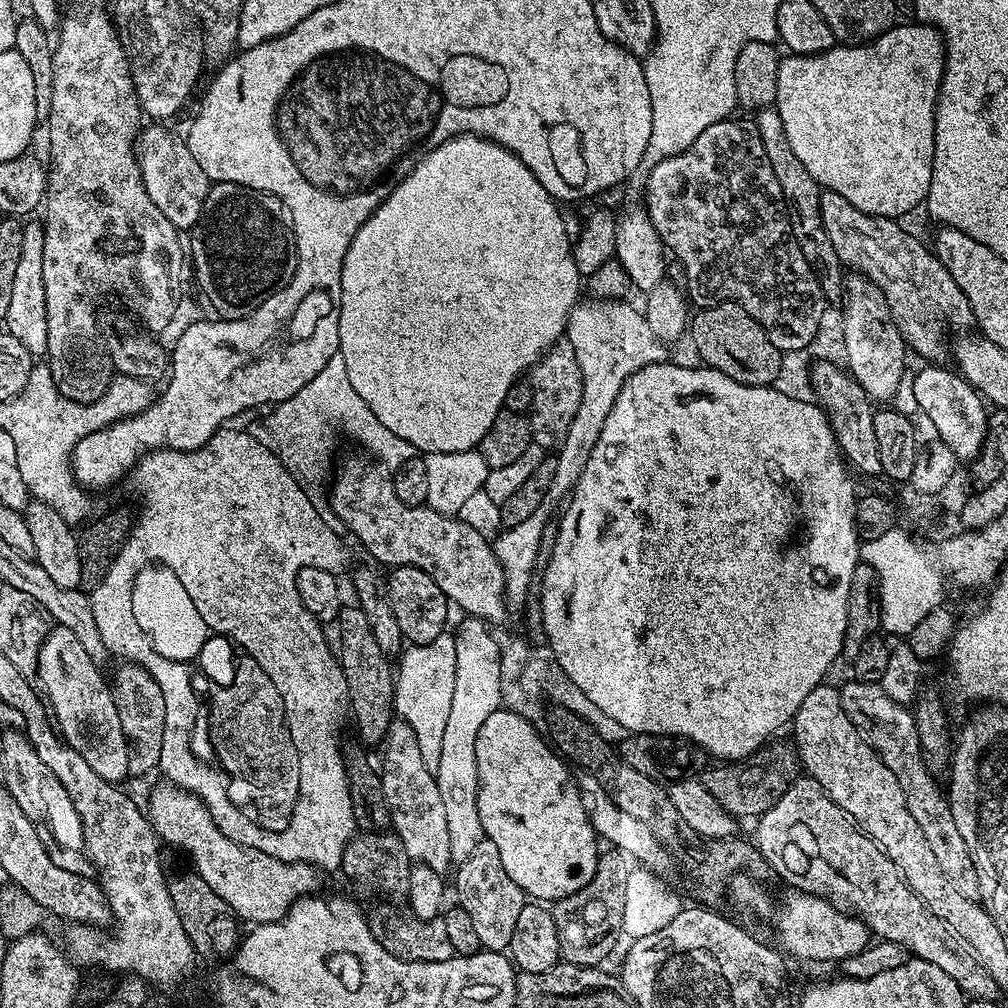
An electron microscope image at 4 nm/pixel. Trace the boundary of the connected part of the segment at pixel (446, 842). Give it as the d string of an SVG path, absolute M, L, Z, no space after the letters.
M393 719L388 735L383 741L384 764L379 765L380 781L390 810L391 831L402 842L409 861L430 866L441 874L453 867L450 854L450 829L446 827L446 809L442 794L438 794L438 782L433 769L426 766L420 753L420 744L414 730L406 721Z

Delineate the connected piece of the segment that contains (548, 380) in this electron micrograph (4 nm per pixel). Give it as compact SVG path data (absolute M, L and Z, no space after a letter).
M558 342L541 356L540 361L530 369L532 409L527 418L532 431L532 442L545 450L556 450L566 438L570 422L582 401L583 378L575 360L574 350L567 342Z

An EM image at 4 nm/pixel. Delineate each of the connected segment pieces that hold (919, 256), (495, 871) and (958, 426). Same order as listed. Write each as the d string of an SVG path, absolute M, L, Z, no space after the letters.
M821 191L820 194L820 214L822 216L822 226L826 226L826 234L830 234L830 242L834 242L834 250L838 254L840 263L852 270L859 270L870 278L882 290L886 302L890 306L890 314L902 334L905 345L912 348L920 356L925 356L925 361L940 362L946 356L946 344L944 348L944 320L956 330L968 330L973 327L972 311L970 302L962 290L958 290L958 282L950 278L948 267L938 259L935 251L928 248L916 236L911 236L903 228L899 219L890 216L871 216L858 206L850 206L846 198L837 192Z
M484 839L474 846L470 858L455 869L456 896L458 907L470 914L470 919L478 933L481 949L489 952L507 953L510 938L514 938L514 925L518 923L518 914L526 903L524 891L506 874L506 866L502 866L502 857L498 854L498 846Z
M924 366L915 373L914 395L920 407L919 415L932 423L935 435L956 455L957 461L971 462L979 454L986 438L989 409L982 403L982 397L959 371L944 366Z

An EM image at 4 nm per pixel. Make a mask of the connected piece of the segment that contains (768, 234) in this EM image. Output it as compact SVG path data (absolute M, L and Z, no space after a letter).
M729 118L714 122L714 126L702 130L702 134L698 134L698 138L694 138L694 142L690 147L682 150L682 154L674 154L662 162L651 165L647 169L648 189L644 192L645 202L643 201L643 203L646 205L646 211L654 230L658 230L665 249L671 255L673 252L680 259L680 264L684 267L684 280L688 283L688 288L686 287L687 299L693 305L696 303L695 307L697 309L709 308L715 304L733 300L736 304L744 307L746 314L750 314L758 321L762 326L762 330L766 330L770 342L774 342L774 346L778 346L781 354L802 350L810 346L815 331L818 330L818 322L821 321L822 312L826 305L826 297L820 285L820 279L816 277L814 270L806 262L798 242L794 242L792 227L788 225L788 209L784 206L782 186L778 182L778 178L774 178L774 169L770 166L770 158L766 158L766 149L762 147L762 138L758 134L755 123L743 124L742 121L736 119Z

